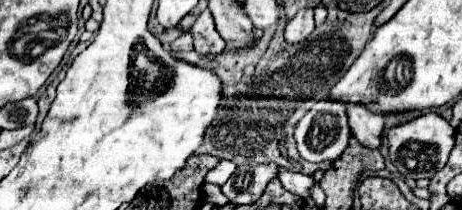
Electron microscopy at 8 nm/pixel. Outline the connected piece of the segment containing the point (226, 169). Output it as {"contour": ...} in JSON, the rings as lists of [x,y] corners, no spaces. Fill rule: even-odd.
{"contour":[[[222,160],[216,168],[212,168],[212,170],[206,174],[206,182],[212,182],[212,184],[222,186],[222,184],[232,176],[234,170],[236,170],[236,164],[234,164],[232,160]]]}

